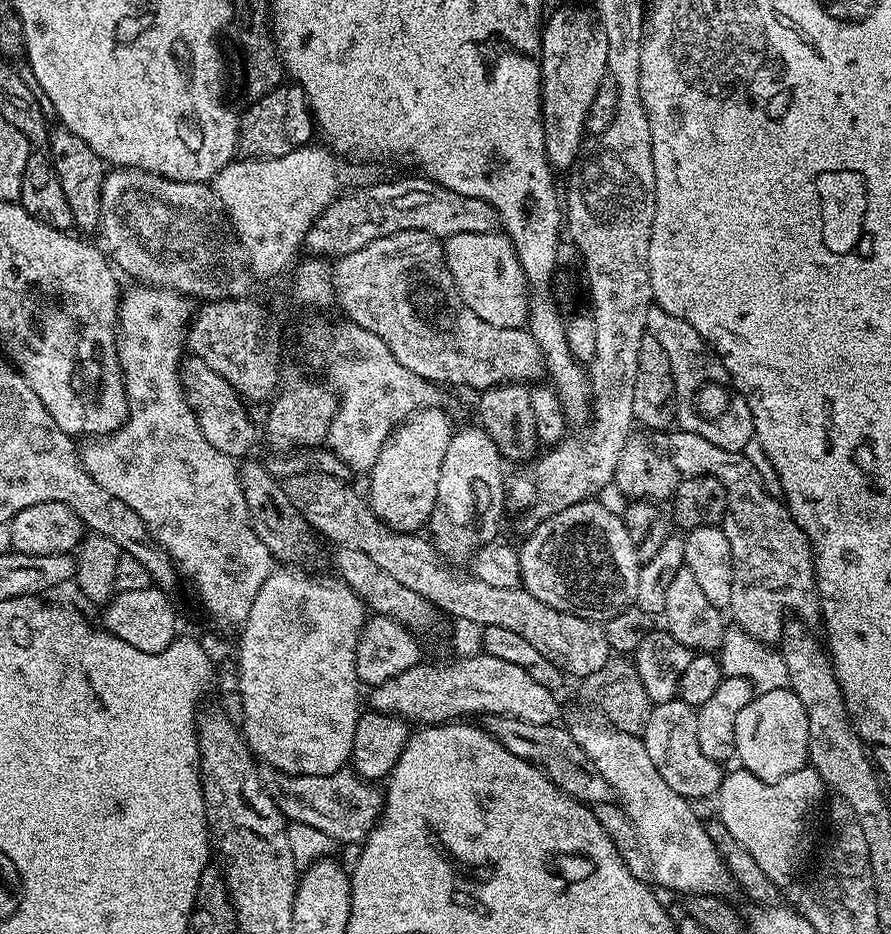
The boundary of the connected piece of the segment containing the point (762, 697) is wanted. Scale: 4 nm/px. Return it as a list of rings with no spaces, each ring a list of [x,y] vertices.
[[[769,688],[753,695],[752,701],[746,706],[742,706],[741,713],[734,718],[734,746],[736,747],[735,759],[740,760],[739,767],[745,772],[754,774],[760,780],[781,780],[786,778],[786,774],[794,774],[799,768],[805,767],[809,763],[808,758],[808,739],[810,738],[810,722],[806,718],[806,706],[802,706],[802,701],[798,694],[794,694],[791,688]]]

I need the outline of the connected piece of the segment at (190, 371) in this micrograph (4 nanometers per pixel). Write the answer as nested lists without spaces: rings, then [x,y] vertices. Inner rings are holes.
[[[189,355],[183,361],[180,370],[180,384],[184,387],[184,396],[188,399],[188,404],[196,411],[196,417],[200,423],[202,434],[214,450],[233,458],[244,458],[258,440],[258,428],[252,425],[252,420],[248,417],[249,405],[245,403],[239,392],[222,374],[210,370],[206,362],[202,362],[196,356]]]

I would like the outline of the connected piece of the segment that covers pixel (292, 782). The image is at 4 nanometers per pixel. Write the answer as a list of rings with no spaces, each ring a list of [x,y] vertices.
[[[264,764],[259,767],[259,780],[286,820],[313,826],[338,844],[363,843],[383,811],[383,791],[378,790],[379,787],[375,783],[361,779],[356,772],[346,766],[328,775],[291,775]]]

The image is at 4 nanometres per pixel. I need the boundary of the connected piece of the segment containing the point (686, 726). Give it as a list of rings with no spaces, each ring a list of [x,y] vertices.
[[[678,698],[657,704],[653,707],[650,718],[642,733],[646,746],[646,754],[654,762],[654,770],[662,774],[663,780],[672,787],[679,796],[685,796],[689,802],[697,802],[703,796],[715,797],[720,790],[722,779],[721,765],[702,754],[702,746],[698,746],[698,722],[696,709]]]

